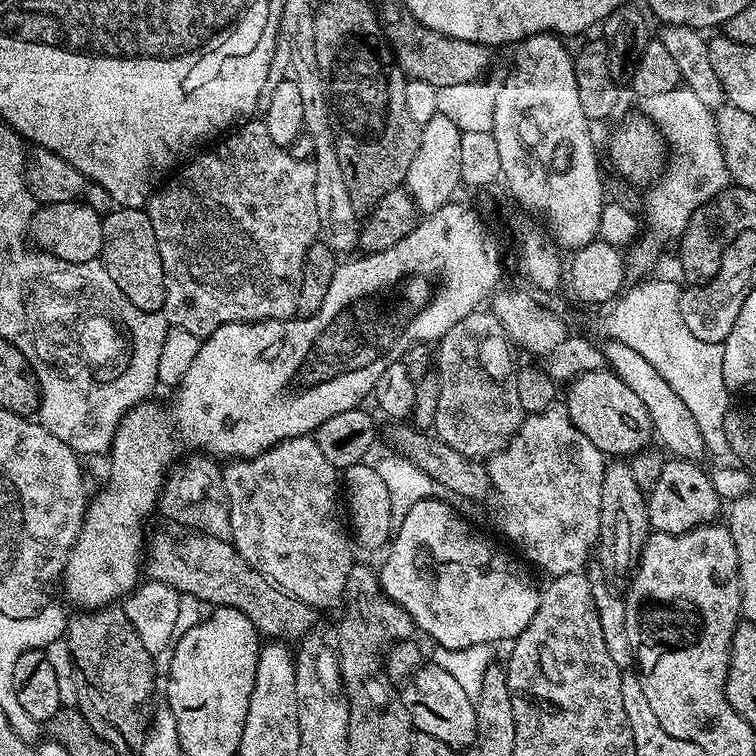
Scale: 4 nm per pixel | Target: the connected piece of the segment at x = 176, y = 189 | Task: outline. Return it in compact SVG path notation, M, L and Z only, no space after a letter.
M252 118L248 122L252 128L248 128L248 132L244 132L244 136L240 136L240 140L232 140L232 144L228 144L228 148L224 148L224 152L228 152L228 168L224 168L224 184L220 184L220 152L208 150L205 151L205 156L197 155L187 161L167 183L153 192L146 205L150 223L154 225L154 238L158 238L158 254L162 258L164 285L166 286L166 298L162 309L164 317L168 319L171 327L189 331L190 334L199 338L206 338L214 330L221 328L223 324L251 324L258 320L293 319L297 315L300 283L304 277L304 259L310 246L317 243L318 237L321 235L318 213L314 204L314 164L292 157L291 160L284 160L284 176L260 176L260 126L263 124L263 119Z

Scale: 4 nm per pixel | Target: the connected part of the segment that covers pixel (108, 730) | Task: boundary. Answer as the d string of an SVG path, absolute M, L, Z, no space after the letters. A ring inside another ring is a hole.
M123 607L80 610L75 614L68 617L66 639L79 675L79 710L98 738L110 742L121 754L135 753L142 746L154 711L153 653L148 652L146 646L142 646L142 638L134 634L134 626L130 626Z

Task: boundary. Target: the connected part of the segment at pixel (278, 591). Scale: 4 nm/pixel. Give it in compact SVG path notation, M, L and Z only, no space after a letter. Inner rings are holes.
M189 531L188 536L176 536L172 532L156 532L146 540L146 572L157 584L175 588L177 592L198 598L208 606L242 610L261 637L273 641L300 640L316 624L317 609L294 598L289 592L271 584L258 570L254 570L238 554L227 539L206 536L202 532Z

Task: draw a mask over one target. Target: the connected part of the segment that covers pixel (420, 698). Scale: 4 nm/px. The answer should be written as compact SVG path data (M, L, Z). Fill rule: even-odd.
M434 662L425 663L412 675L411 680L403 685L400 697L412 719L416 732L430 734L430 738L438 738L438 742L446 742L453 750L471 749L476 742L476 706L472 699L462 690L462 685L446 670L442 670Z

